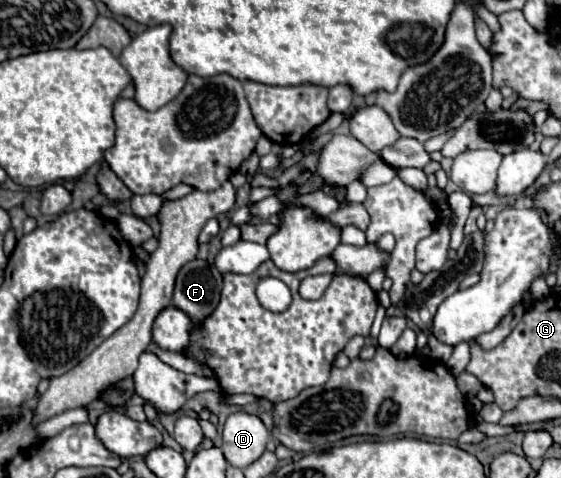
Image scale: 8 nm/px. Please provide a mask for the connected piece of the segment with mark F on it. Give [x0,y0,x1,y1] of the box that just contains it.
[173,259,223,329]

